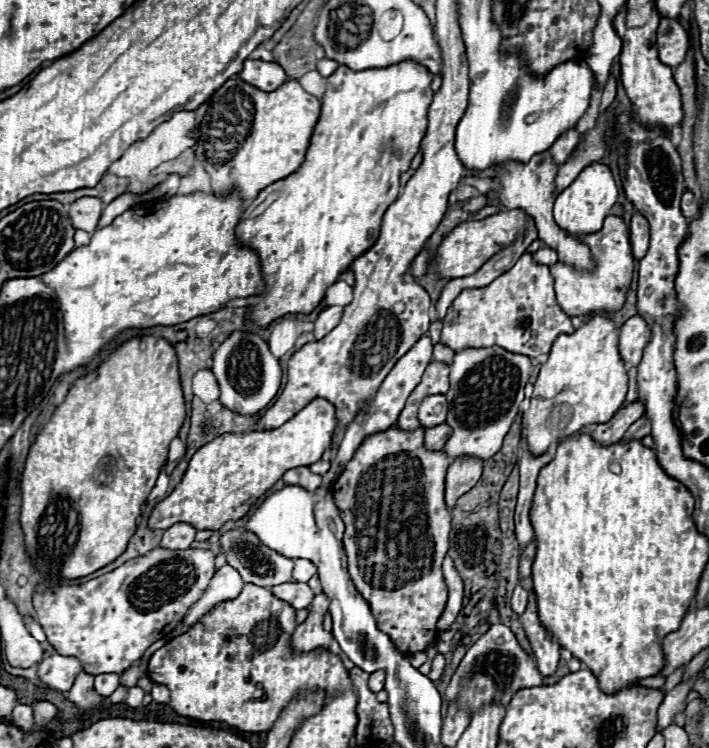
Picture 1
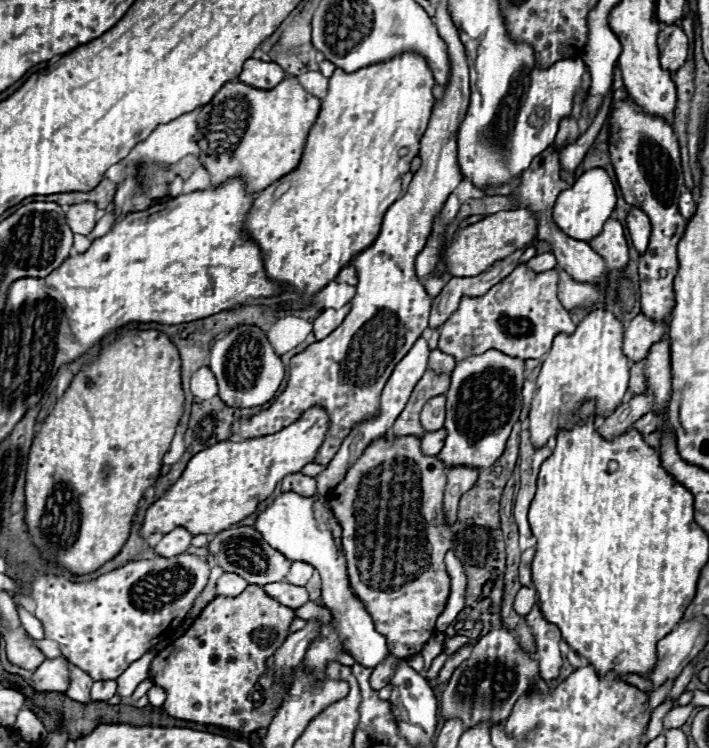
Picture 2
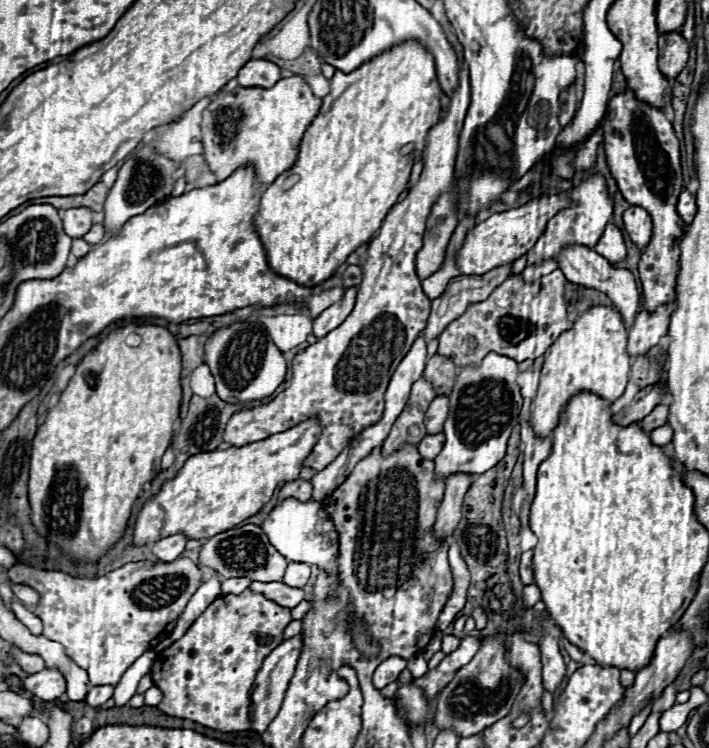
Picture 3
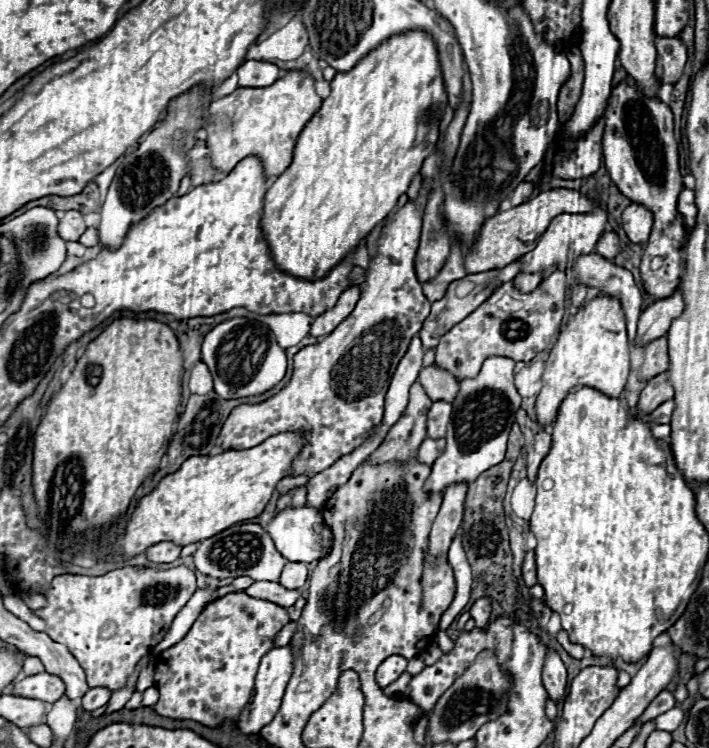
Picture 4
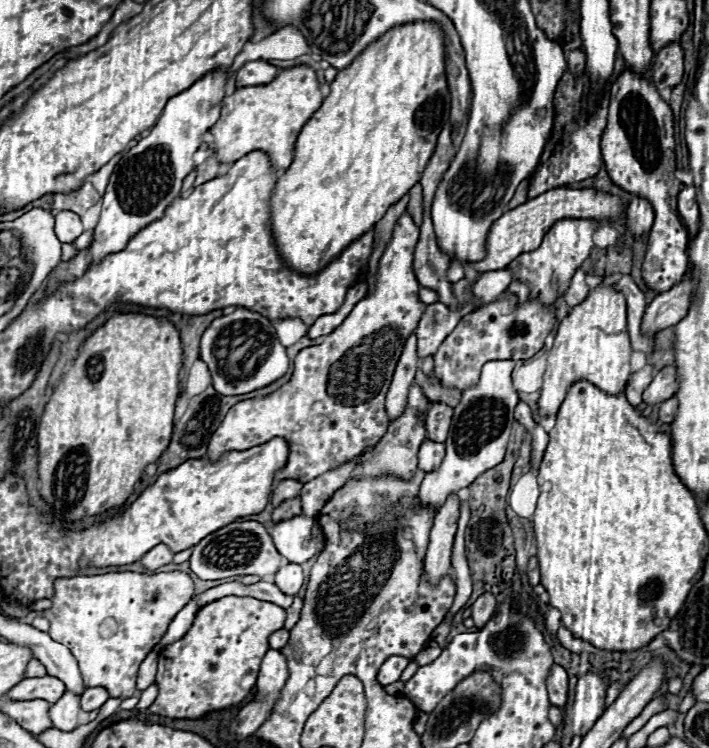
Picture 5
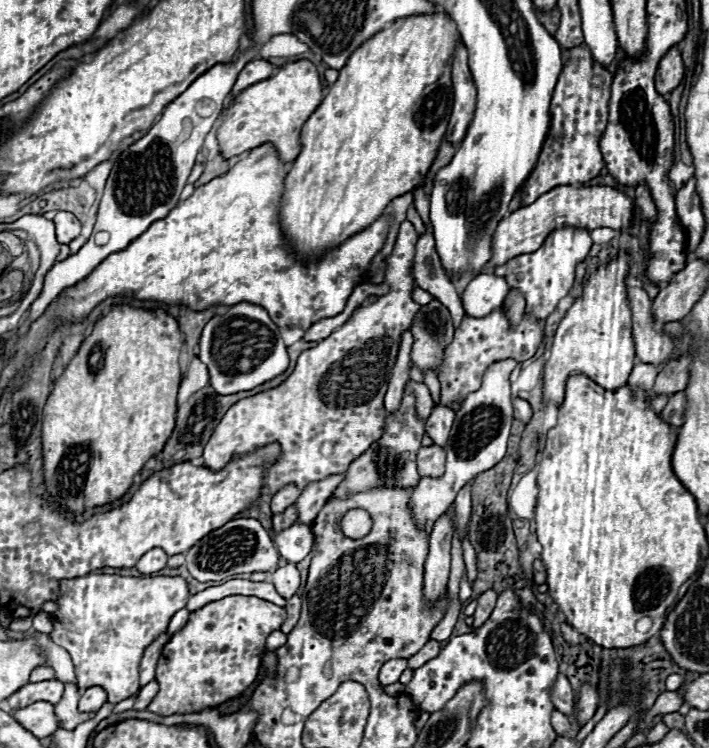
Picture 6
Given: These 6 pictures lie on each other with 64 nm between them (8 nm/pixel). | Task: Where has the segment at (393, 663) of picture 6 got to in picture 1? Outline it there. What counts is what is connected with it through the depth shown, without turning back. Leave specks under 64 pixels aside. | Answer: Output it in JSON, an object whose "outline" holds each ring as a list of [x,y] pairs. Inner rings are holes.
{"outline":[[[384,670],[372,672],[372,674],[370,674],[370,682],[368,682],[370,690],[372,690],[372,692],[380,692],[380,690],[384,688],[384,680],[386,680],[386,672],[384,672]]]}

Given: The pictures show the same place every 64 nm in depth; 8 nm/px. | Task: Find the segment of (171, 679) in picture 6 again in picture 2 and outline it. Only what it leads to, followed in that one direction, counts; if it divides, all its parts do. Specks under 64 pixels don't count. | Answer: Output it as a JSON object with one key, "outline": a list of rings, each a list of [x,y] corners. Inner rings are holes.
{"outline":[[[250,584],[240,596],[214,598],[186,634],[152,660],[150,678],[156,686],[166,690],[162,708],[174,718],[208,726],[240,732],[266,728],[274,718],[276,702],[282,700],[282,692],[278,692],[278,688],[268,690],[262,704],[252,702],[250,696],[266,670],[266,660],[286,640],[292,620],[294,610],[270,598],[256,584]]]}

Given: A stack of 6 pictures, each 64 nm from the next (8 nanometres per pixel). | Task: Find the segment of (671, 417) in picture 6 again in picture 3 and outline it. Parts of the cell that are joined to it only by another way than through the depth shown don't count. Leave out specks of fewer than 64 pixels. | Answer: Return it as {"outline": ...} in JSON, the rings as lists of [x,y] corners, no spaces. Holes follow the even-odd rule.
{"outline":[[[658,404],[658,406],[656,406],[642,422],[638,422],[638,424],[640,424],[646,432],[652,432],[654,428],[666,424],[668,414],[670,414],[670,406],[668,406],[668,404]]]}

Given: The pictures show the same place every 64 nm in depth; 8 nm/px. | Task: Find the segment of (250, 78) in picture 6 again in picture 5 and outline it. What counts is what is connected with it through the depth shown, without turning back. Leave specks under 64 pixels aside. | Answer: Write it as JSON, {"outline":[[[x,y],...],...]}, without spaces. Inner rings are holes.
{"outline":[[[254,60],[246,62],[238,72],[236,72],[236,88],[244,86],[258,86],[258,84],[268,84],[272,78],[276,78],[278,68],[264,62],[264,60]]]}

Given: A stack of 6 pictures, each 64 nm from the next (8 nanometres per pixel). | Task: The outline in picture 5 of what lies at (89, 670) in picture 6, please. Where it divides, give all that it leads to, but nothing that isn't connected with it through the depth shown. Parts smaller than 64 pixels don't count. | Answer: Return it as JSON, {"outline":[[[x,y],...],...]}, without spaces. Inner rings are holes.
{"outline":[[[112,572],[100,576],[74,576],[58,578],[54,582],[54,598],[50,610],[33,611],[18,622],[31,624],[38,616],[50,620],[48,634],[52,640],[64,644],[74,654],[84,686],[104,686],[110,698],[130,698],[136,692],[136,674],[138,666],[144,660],[144,654],[152,650],[166,634],[170,620],[192,600],[194,584],[184,572],[158,572],[158,574],[140,574],[140,572]]]}

